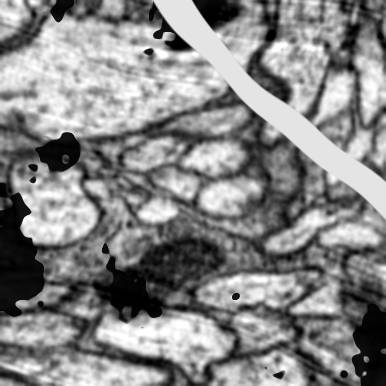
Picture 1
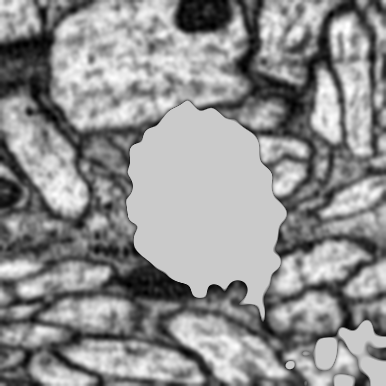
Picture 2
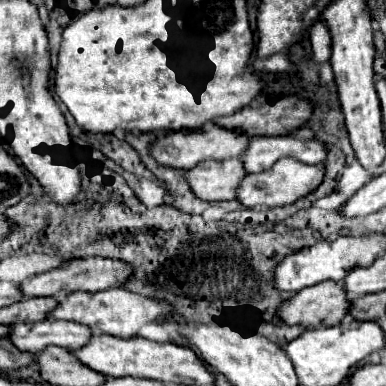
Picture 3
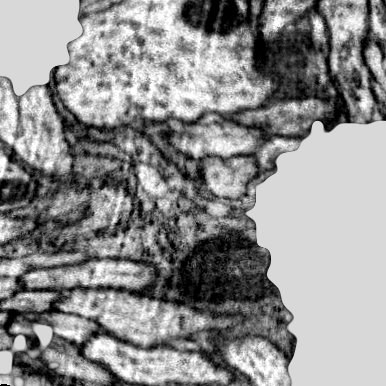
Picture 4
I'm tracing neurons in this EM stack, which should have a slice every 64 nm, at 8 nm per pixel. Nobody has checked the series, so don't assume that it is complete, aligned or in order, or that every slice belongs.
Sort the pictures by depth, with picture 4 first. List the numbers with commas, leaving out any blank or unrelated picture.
4, 3, 2, 1

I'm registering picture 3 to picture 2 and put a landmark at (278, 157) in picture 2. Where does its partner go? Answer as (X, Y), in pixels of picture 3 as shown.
(276, 162)

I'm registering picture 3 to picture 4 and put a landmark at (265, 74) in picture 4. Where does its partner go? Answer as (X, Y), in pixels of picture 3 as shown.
(266, 73)

